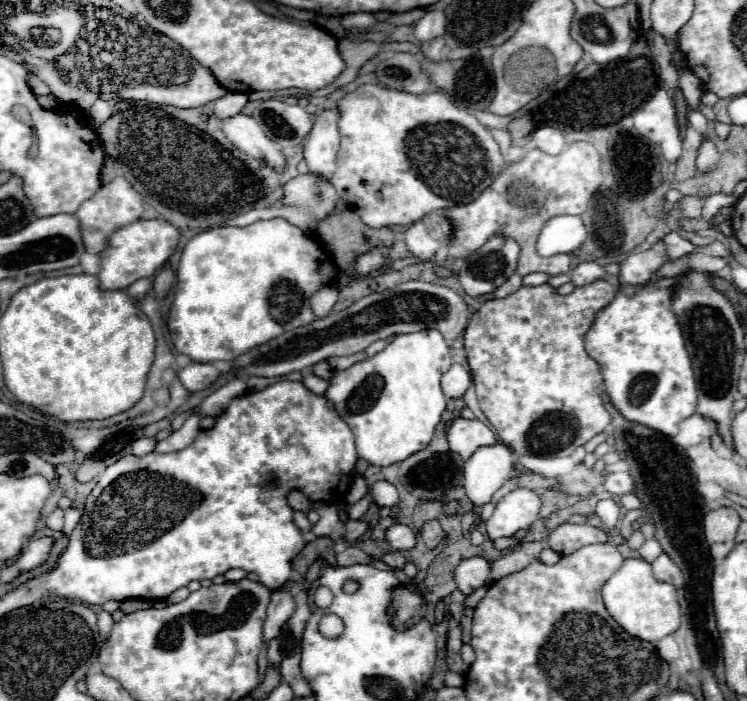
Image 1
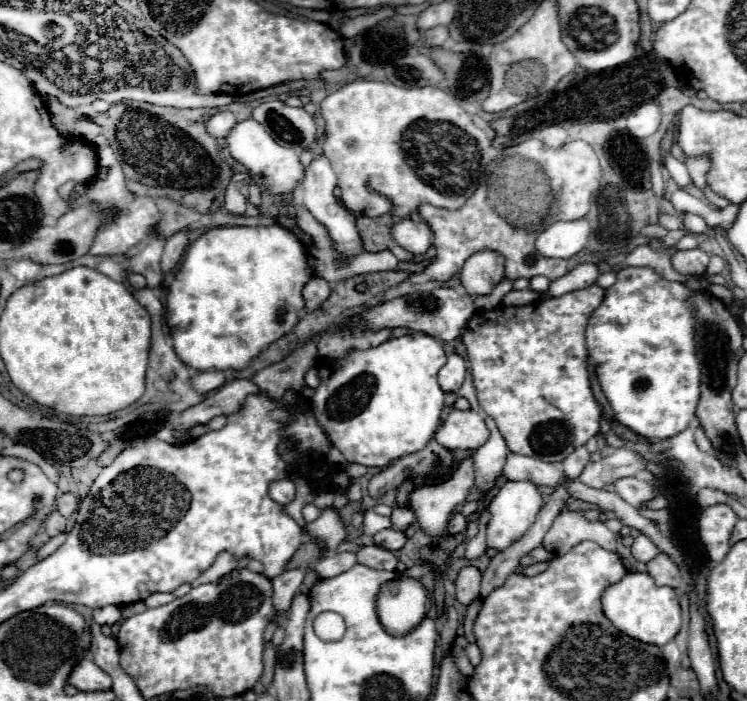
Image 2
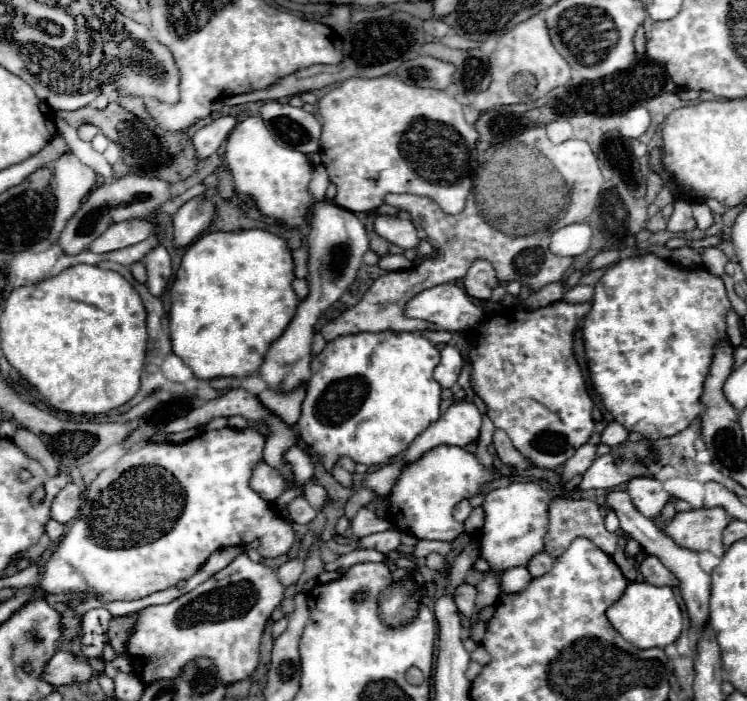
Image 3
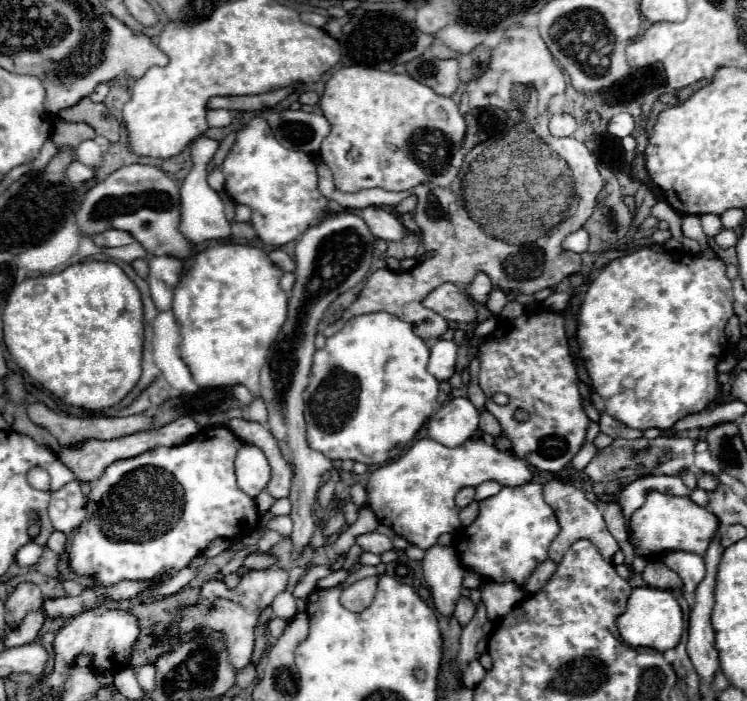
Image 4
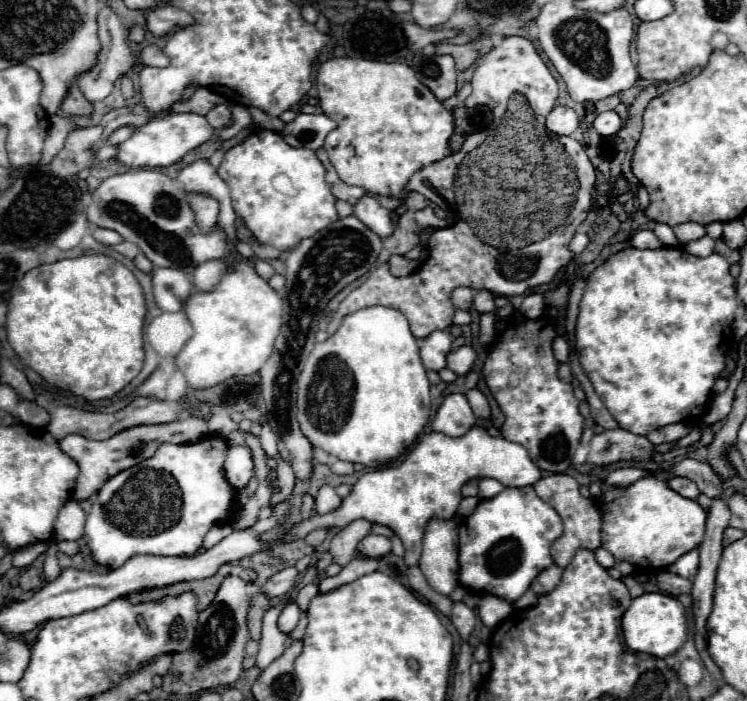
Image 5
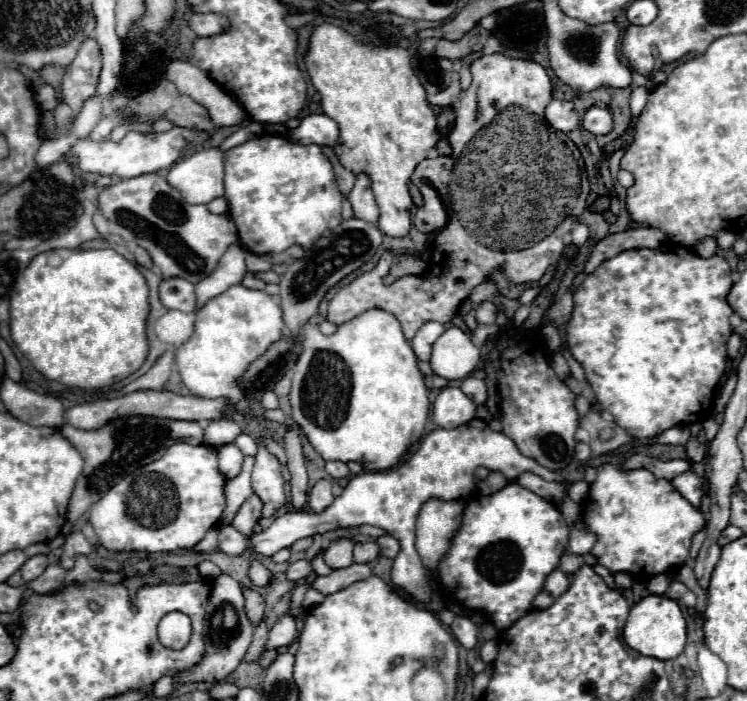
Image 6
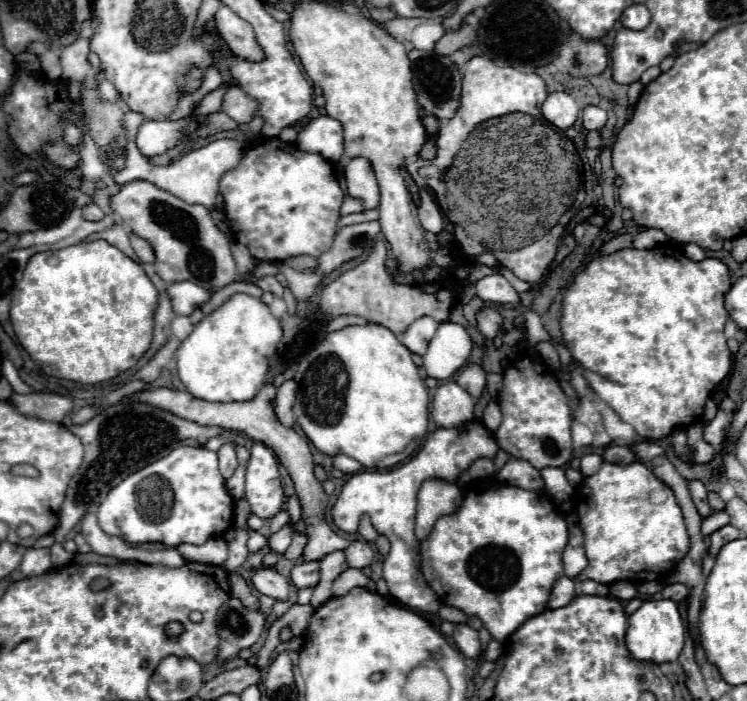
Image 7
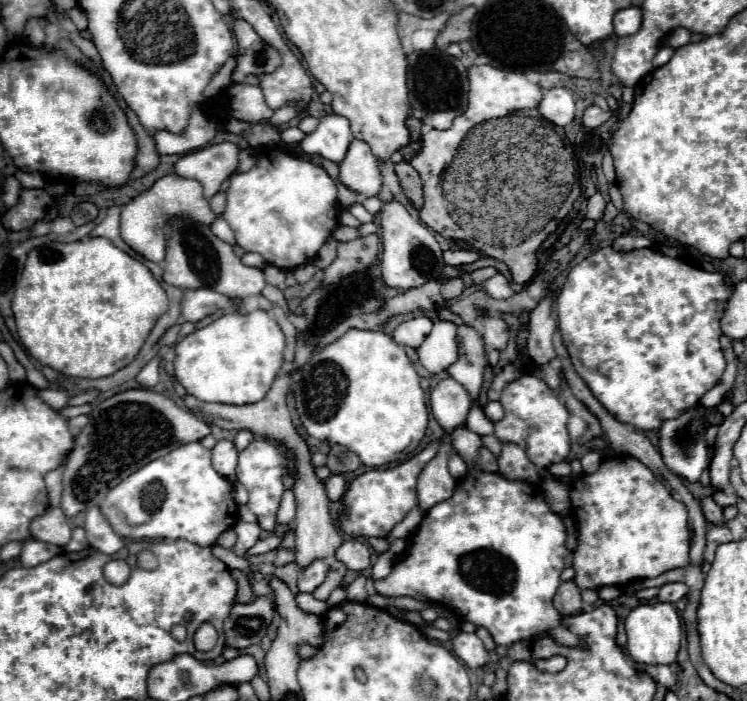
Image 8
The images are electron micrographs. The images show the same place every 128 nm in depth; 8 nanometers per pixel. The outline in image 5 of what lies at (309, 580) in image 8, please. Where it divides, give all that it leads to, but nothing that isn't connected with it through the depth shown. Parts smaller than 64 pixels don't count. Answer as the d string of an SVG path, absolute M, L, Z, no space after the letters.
M284 568L280 572L276 572L274 576L270 576L266 580L266 584L260 588L260 592L266 596L266 598L280 598L280 596L286 596L294 584L296 584L296 568Z

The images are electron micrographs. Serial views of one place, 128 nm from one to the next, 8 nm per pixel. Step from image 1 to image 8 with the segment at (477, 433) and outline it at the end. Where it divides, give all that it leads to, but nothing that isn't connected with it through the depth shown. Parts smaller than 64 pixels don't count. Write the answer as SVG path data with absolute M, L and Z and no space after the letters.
M444 378L430 392L430 406L436 422L448 434L452 434L456 428L462 428L466 424L472 398L462 384L454 382L454 378Z

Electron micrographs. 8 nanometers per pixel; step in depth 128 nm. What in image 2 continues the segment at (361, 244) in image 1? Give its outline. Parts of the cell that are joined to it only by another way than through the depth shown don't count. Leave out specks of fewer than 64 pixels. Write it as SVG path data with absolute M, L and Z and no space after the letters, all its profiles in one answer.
M390 214L380 216L380 218L368 218L368 216L358 216L356 218L356 226L358 226L358 234L364 242L364 250L366 252L380 252L386 250L388 244L392 242L392 226L394 226L394 218Z

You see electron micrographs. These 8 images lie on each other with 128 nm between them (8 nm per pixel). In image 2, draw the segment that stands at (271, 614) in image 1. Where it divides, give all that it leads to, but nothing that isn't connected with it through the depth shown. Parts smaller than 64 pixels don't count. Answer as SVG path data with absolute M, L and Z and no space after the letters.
M286 570L284 574L276 576L272 580L272 586L274 586L274 608L276 608L276 616L282 616L290 610L290 604L292 604L292 598L296 596L300 584L304 580L304 572L302 570Z

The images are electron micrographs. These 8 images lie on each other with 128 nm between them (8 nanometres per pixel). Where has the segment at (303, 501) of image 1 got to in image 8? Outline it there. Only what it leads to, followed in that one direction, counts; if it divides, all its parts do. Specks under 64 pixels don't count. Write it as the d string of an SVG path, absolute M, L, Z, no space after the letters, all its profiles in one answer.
M218 440L218 444L212 450L212 464L218 474L222 474L228 482L236 482L236 460L238 460L238 450L232 440Z

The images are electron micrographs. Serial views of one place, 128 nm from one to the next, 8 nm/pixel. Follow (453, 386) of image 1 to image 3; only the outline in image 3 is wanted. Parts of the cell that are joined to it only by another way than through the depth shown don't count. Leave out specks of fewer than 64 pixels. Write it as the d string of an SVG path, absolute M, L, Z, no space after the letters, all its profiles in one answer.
M444 346L440 354L442 354L442 360L434 370L434 380L442 388L452 388L458 382L458 376L460 376L460 370L464 366L464 360L462 360L460 352L454 346Z

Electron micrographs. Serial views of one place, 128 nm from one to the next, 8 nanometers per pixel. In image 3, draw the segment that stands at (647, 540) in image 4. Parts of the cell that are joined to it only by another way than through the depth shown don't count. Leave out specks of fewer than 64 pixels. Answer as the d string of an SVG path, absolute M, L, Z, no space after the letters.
M700 508L678 512L670 524L662 524L660 518L654 522L674 538L676 544L690 548L690 550L708 550L718 558L724 556L726 548L722 544L722 532L730 522L730 516L722 508Z

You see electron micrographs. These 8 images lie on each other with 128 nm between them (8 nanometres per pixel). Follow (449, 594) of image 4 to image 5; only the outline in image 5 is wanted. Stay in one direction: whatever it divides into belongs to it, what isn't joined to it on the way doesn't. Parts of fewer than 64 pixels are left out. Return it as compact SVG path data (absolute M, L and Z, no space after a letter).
M432 520L426 528L420 570L438 594L452 594L458 586L458 522Z

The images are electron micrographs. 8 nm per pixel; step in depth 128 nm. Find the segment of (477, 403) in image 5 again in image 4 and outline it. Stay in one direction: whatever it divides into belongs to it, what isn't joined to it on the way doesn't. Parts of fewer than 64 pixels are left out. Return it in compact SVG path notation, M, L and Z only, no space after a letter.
M488 412L480 414L480 430L486 432L486 434L492 434L494 438L498 438L502 434L502 428L500 428L498 420L492 414L488 414Z

